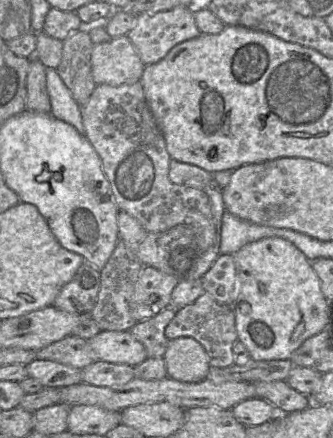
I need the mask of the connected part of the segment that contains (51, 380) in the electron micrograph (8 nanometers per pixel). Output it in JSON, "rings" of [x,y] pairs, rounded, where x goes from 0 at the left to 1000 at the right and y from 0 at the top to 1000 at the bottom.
{"rings":[[[105,820],[78,833],[84,858],[111,865],[132,886],[198,884],[246,872],[246,842],[156,822]]]}

